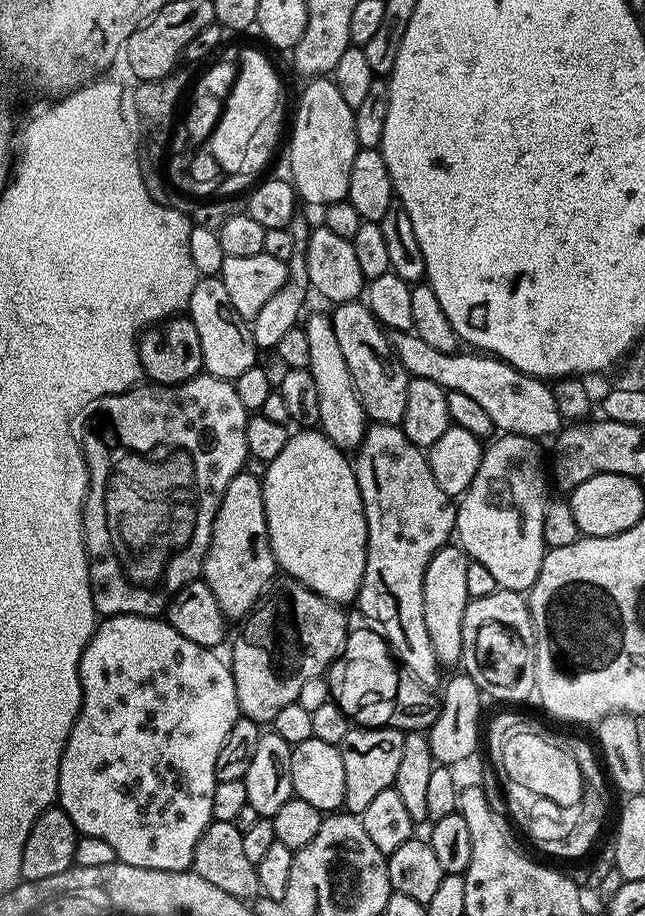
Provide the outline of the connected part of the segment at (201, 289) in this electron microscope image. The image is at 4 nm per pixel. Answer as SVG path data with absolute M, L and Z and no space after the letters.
M219 278L197 279L186 312L194 322L194 330L198 330L198 338L202 341L204 372L207 375L235 382L238 374L257 367L258 349L251 323L244 320L242 314L238 314L238 310L234 310L234 302L230 302L230 293Z

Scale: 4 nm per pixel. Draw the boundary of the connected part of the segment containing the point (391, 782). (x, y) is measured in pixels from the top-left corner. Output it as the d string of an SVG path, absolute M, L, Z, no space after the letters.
M394 726L382 728L350 728L339 745L346 771L345 809L352 815L362 816L371 800L382 790L395 785L399 763L402 762L404 732Z

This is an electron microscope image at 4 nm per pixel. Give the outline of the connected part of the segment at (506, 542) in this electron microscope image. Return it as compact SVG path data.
M500 434L492 442L484 449L474 482L459 497L454 536L468 557L490 570L503 591L524 594L538 578L546 551L544 509L550 503L550 480L540 469L546 456L530 436Z

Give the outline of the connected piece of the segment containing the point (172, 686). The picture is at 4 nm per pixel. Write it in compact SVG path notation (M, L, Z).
M110 616L97 623L96 633L80 659L80 685L84 691L84 702L62 754L62 766L58 772L58 807L70 818L70 822L74 822L80 836L102 838L102 842L109 844L119 863L142 866L146 870L187 872L191 869L192 855L198 846L198 840L213 822L214 790L218 783L218 750L222 750L226 734L230 734L234 722L241 719L232 669L216 655L213 649L198 646L198 642L190 642L190 638L178 634L178 630L174 630L167 619Z

